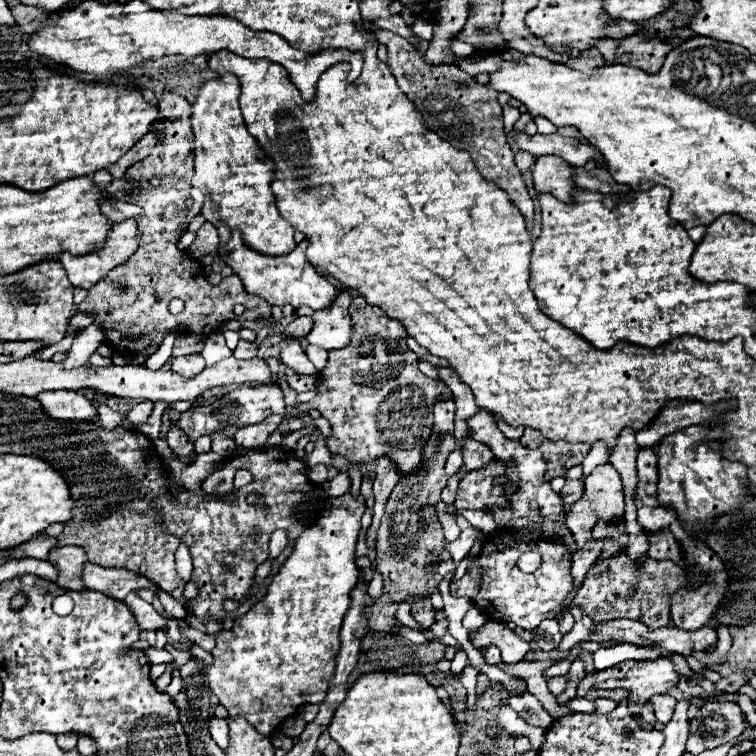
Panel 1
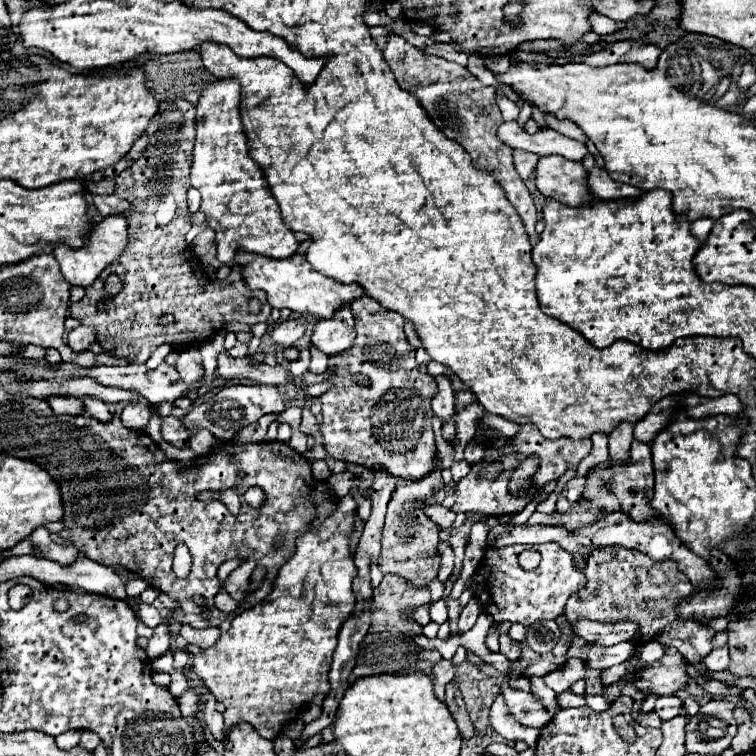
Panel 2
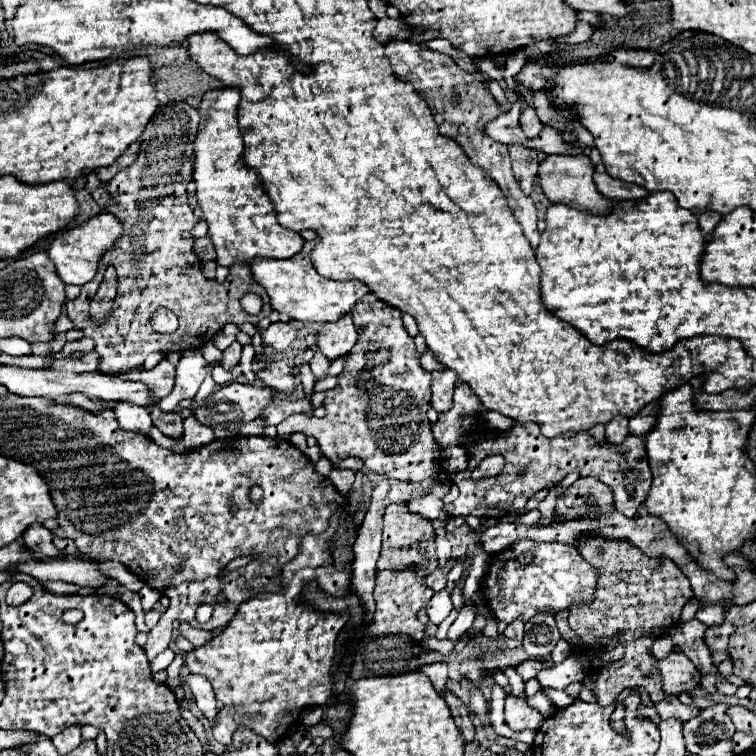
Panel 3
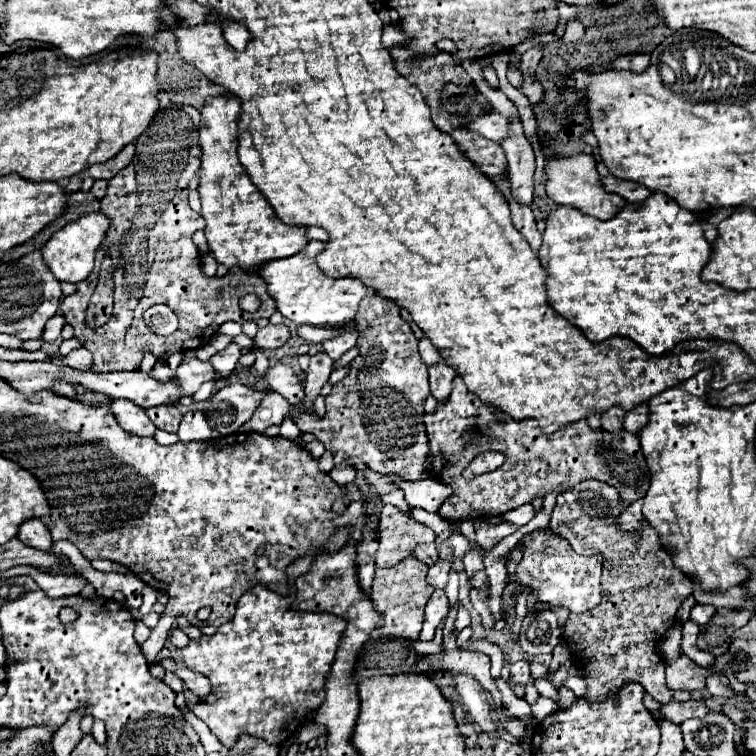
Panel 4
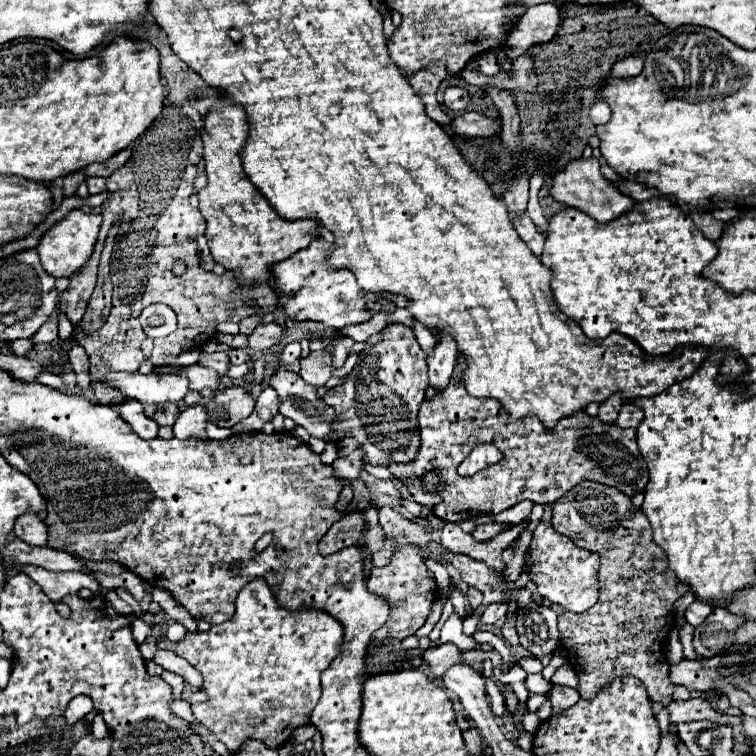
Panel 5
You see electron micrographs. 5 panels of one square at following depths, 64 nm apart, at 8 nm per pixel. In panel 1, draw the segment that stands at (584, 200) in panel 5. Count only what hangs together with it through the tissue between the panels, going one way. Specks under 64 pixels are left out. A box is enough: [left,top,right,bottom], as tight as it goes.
[532,156,574,202]

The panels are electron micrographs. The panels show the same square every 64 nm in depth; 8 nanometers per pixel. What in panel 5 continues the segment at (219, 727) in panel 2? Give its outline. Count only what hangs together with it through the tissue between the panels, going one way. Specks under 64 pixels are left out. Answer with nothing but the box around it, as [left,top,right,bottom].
[154,650,202,690]

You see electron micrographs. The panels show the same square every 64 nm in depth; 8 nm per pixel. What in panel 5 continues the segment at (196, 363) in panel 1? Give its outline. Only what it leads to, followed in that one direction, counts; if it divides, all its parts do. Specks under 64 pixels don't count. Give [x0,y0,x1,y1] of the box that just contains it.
[182,364,220,390]

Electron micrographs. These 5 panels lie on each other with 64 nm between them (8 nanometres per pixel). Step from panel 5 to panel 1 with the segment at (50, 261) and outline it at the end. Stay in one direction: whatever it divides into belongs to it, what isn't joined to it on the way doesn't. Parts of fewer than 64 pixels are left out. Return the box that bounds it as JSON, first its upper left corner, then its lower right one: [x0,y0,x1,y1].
[58,220,140,290]

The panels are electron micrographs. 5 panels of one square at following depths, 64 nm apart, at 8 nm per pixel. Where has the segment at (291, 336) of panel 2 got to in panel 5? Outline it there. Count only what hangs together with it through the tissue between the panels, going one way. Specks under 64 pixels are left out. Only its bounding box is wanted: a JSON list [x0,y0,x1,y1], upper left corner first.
[248,324,282,350]

